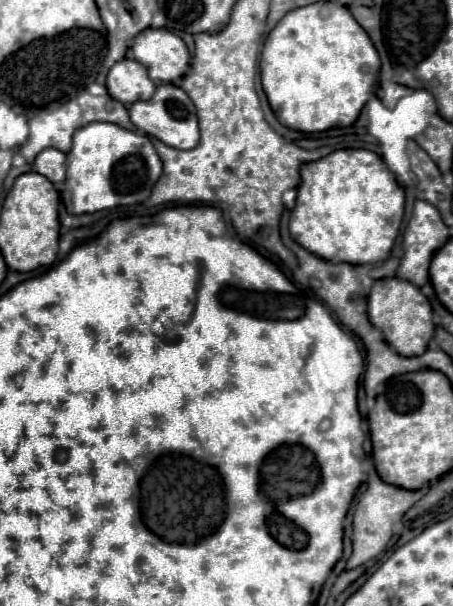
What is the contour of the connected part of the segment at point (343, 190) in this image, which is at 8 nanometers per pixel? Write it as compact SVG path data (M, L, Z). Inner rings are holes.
M336 150L320 160L300 166L296 206L290 216L292 238L312 254L338 264L376 264L390 256L404 218L404 190L382 158L370 150Z

